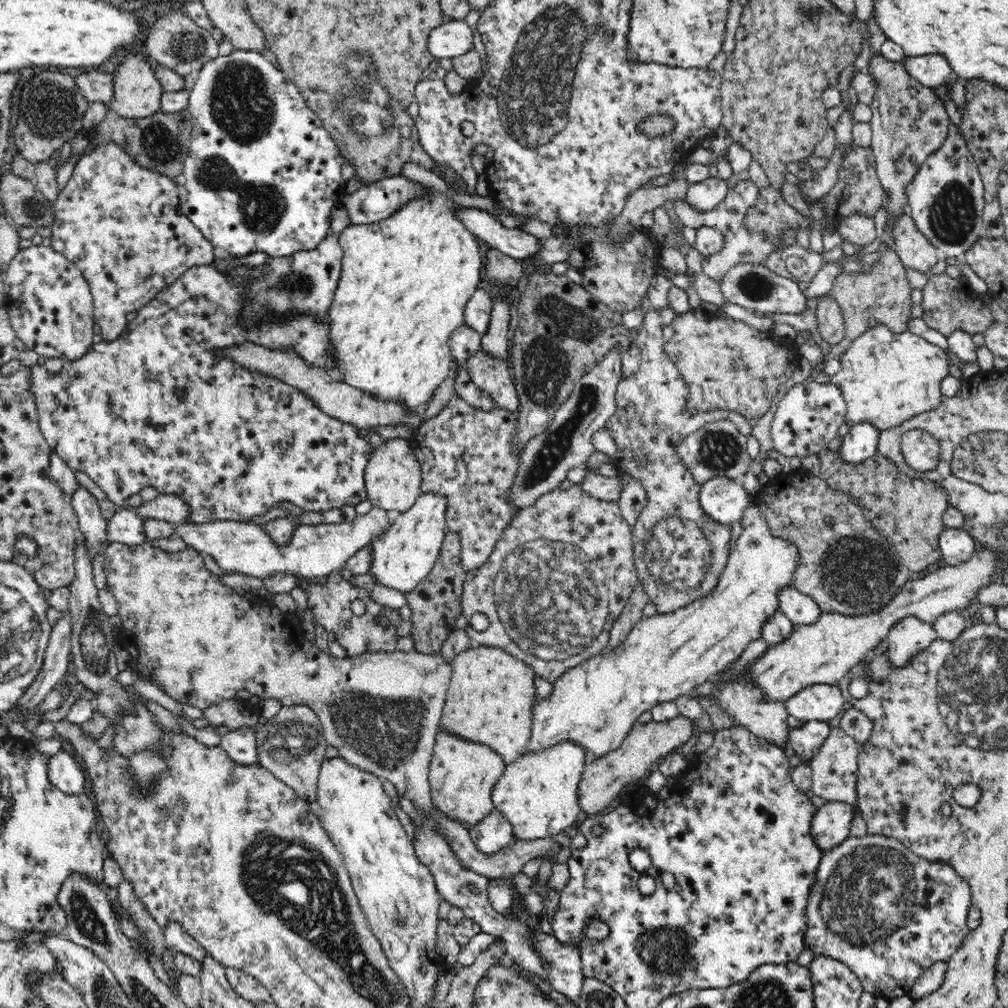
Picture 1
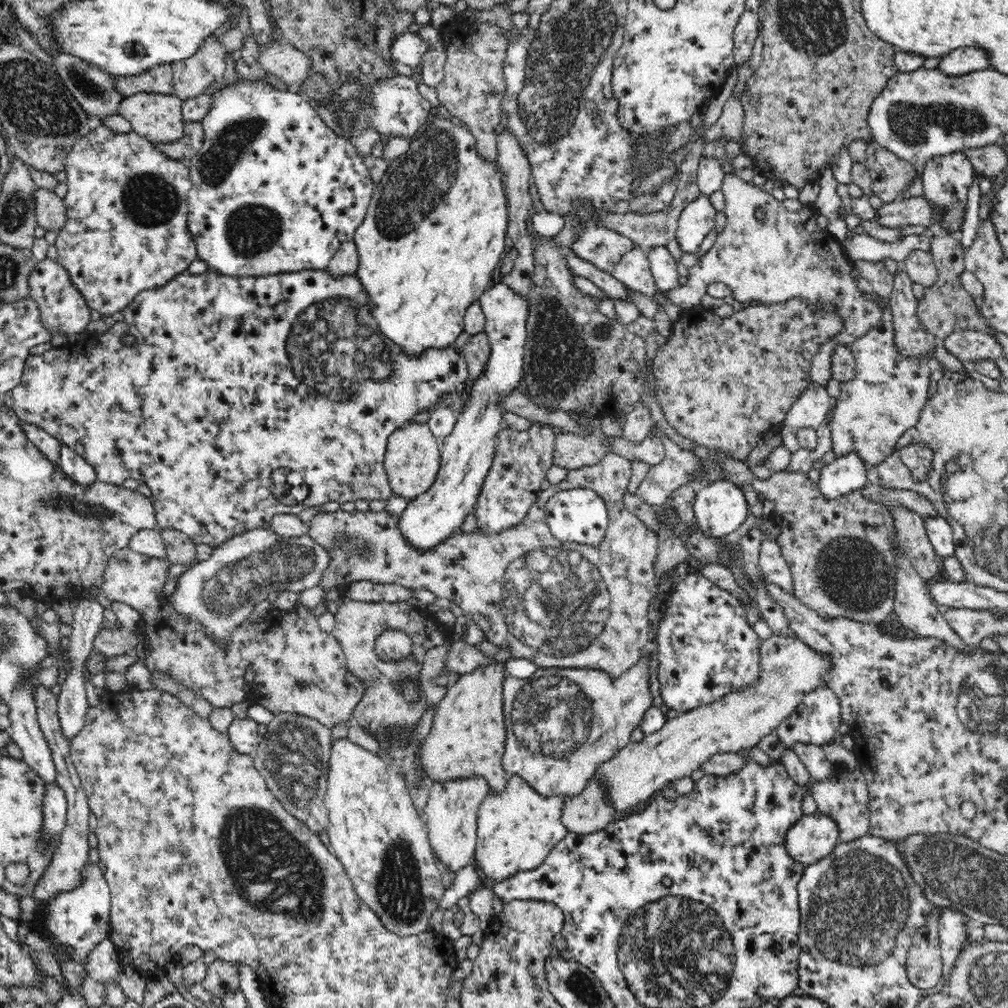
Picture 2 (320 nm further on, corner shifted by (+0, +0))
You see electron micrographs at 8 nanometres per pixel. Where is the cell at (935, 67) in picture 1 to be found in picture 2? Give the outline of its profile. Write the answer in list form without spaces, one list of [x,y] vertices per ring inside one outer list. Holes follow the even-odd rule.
[[[956,48],[942,57],[938,69],[949,76],[962,76],[990,68],[988,52],[982,48]]]

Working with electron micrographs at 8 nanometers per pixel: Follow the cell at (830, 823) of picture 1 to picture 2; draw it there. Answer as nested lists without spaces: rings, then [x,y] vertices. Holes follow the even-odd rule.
[[[816,812],[803,814],[788,832],[784,846],[788,855],[806,866],[828,856],[838,843],[838,825],[828,815]]]

